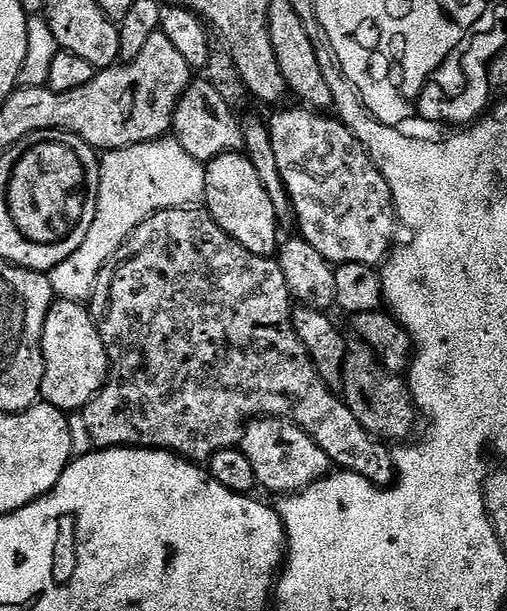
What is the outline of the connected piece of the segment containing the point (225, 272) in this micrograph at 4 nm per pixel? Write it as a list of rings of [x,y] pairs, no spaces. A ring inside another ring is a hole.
[[[181,208],[178,210],[158,210],[155,214],[151,214],[121,246],[120,251],[115,256],[111,270],[112,279],[108,282],[108,311],[104,314],[104,322],[102,318],[99,323],[100,335],[103,338],[108,338],[112,344],[116,344],[116,346],[104,346],[107,353],[142,352],[144,354],[144,370],[140,372],[140,376],[134,376],[134,384],[140,382],[148,390],[144,390],[146,398],[142,398],[142,400],[120,400],[120,382],[118,380],[107,380],[104,383],[103,388],[98,391],[95,398],[82,411],[84,430],[88,433],[89,440],[93,442],[91,444],[93,447],[135,446],[154,450],[171,450],[172,453],[180,455],[181,458],[189,459],[197,464],[204,464],[214,456],[214,452],[222,452],[231,446],[239,447],[244,438],[244,428],[252,419],[285,418],[294,424],[298,424],[316,441],[318,448],[322,448],[322,452],[326,452],[326,456],[332,461],[333,467],[362,476],[381,488],[387,488],[395,483],[396,459],[389,443],[381,440],[377,435],[376,439],[372,435],[375,433],[369,427],[362,425],[358,416],[354,416],[354,412],[350,412],[350,408],[345,404],[343,397],[333,387],[324,382],[322,376],[319,375],[317,366],[312,362],[307,348],[303,346],[302,340],[298,340],[298,336],[292,327],[294,299],[292,293],[288,290],[286,276],[282,276],[282,268],[275,257],[255,254],[246,248],[242,248],[242,244],[238,244],[238,240],[230,237],[212,219],[207,209]],[[192,406],[208,406],[208,414],[192,414]]]

